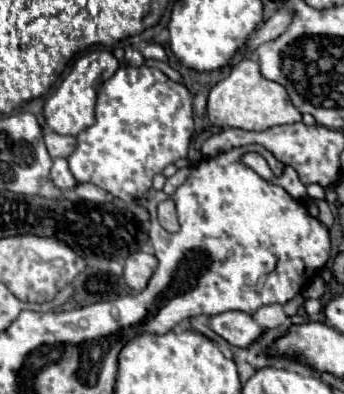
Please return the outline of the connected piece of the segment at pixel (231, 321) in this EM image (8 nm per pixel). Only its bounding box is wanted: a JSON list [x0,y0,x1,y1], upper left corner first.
[209,312,265,346]

